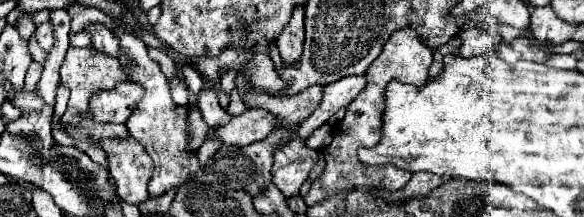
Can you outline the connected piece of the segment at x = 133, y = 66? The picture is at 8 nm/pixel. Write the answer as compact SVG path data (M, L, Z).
M111 16L111 18L115 20L113 34L115 34L115 38L119 38L121 70L127 76L127 80L143 86L143 90L145 90L145 96L133 106L133 112L127 120L127 130L137 142L143 144L145 152L151 156L151 160L155 164L153 178L149 182L149 194L161 196L163 192L183 184L183 180L191 180L191 178L199 176L197 156L189 154L185 150L187 148L187 108L177 106L173 102L169 82L167 82L165 74L161 72L159 64L149 58L149 54L147 54L149 46L143 42L143 38L133 30L125 30L125 24L131 20L127 20L125 16Z

